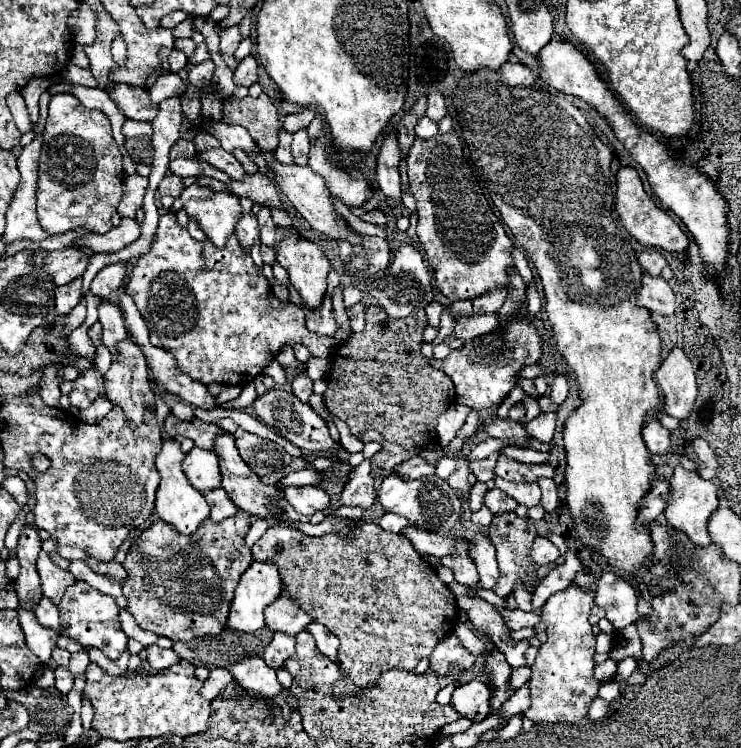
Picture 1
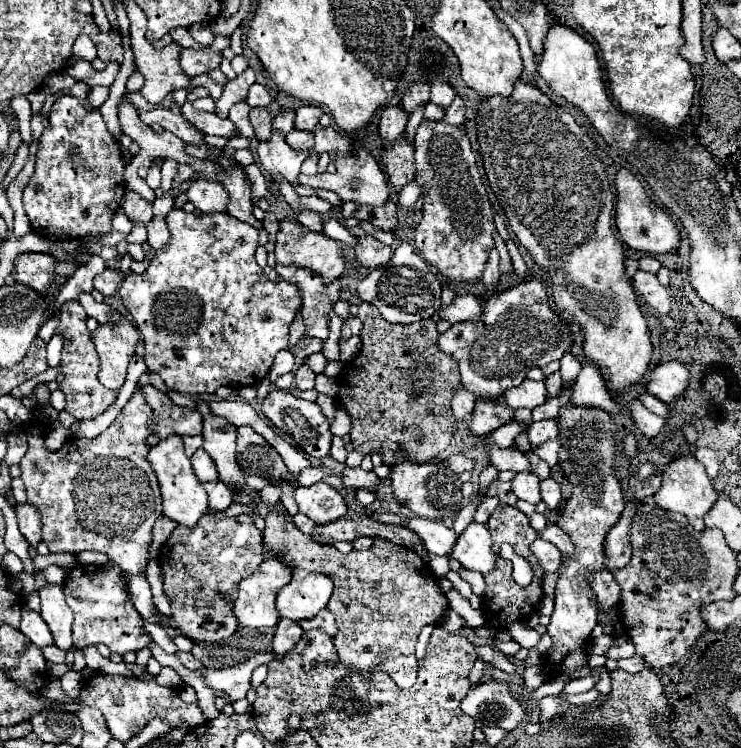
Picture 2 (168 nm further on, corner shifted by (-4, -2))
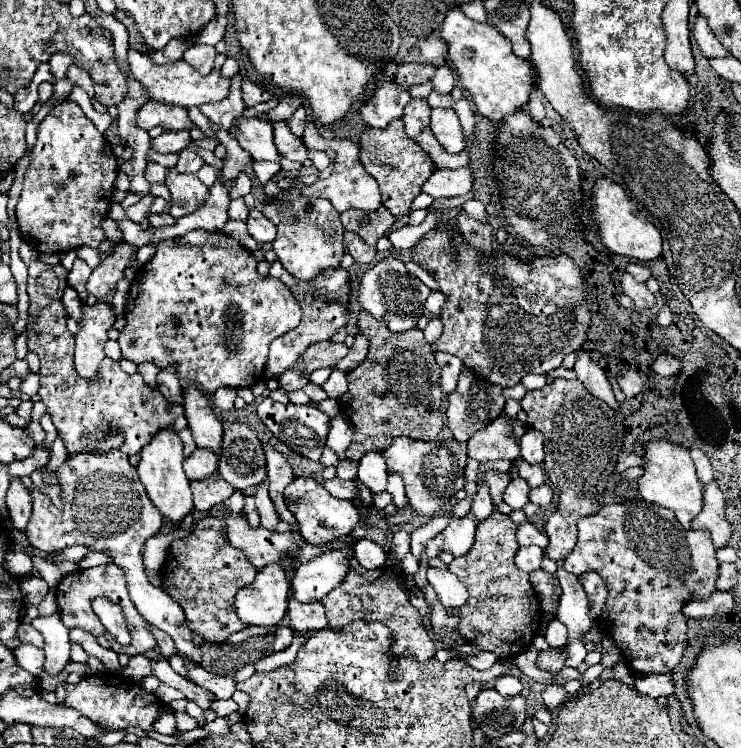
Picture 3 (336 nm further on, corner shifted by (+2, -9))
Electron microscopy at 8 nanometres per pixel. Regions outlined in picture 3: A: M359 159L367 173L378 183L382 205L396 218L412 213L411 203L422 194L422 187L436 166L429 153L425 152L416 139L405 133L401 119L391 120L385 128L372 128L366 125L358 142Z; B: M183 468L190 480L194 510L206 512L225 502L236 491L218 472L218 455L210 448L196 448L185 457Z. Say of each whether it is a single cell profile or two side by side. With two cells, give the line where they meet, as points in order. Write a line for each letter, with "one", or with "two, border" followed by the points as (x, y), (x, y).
A: one
B: two, border (217, 472), (215, 471), (202, 479), (190, 481)

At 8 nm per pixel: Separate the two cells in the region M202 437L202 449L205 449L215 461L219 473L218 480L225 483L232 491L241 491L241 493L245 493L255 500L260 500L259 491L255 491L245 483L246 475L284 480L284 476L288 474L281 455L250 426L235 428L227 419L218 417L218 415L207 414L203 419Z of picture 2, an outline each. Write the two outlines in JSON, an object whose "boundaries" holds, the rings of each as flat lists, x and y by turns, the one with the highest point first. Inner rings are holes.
{"boundaries":[[[207,414,203,419,203,446,215,461,219,478,232,491,241,491,260,500,259,491,245,483,246,474,236,458,236,428,227,419]],[[250,426,236,428,236,458,246,475,282,479,288,474,281,455]]]}

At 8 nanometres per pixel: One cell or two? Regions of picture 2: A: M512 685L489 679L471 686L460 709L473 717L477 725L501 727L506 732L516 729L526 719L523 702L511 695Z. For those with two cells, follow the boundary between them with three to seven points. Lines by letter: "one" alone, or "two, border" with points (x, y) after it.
A: one

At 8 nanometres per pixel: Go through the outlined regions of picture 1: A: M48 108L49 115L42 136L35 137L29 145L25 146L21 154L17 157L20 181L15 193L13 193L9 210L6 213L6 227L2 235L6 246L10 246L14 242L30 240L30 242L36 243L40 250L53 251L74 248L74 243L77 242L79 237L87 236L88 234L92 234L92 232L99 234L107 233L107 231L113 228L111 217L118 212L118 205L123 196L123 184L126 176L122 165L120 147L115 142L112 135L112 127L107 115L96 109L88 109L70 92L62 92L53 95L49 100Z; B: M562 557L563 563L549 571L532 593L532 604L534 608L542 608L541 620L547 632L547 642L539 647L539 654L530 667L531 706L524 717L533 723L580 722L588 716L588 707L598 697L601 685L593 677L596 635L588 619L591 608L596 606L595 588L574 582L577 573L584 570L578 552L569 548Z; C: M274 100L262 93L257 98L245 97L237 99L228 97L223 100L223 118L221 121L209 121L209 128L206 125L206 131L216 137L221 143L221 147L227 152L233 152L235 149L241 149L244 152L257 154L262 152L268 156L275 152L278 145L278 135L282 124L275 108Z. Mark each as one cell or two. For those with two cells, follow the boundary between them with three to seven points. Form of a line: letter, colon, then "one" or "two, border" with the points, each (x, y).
A: two, border (42, 136), (35, 192), (38, 224), (50, 234), (64, 233), (77, 227), (92, 231)
B: two, border (574, 582), (561, 590), (557, 590), (542, 607)
C: two, border (221, 120), (242, 126), (250, 134), (260, 151)

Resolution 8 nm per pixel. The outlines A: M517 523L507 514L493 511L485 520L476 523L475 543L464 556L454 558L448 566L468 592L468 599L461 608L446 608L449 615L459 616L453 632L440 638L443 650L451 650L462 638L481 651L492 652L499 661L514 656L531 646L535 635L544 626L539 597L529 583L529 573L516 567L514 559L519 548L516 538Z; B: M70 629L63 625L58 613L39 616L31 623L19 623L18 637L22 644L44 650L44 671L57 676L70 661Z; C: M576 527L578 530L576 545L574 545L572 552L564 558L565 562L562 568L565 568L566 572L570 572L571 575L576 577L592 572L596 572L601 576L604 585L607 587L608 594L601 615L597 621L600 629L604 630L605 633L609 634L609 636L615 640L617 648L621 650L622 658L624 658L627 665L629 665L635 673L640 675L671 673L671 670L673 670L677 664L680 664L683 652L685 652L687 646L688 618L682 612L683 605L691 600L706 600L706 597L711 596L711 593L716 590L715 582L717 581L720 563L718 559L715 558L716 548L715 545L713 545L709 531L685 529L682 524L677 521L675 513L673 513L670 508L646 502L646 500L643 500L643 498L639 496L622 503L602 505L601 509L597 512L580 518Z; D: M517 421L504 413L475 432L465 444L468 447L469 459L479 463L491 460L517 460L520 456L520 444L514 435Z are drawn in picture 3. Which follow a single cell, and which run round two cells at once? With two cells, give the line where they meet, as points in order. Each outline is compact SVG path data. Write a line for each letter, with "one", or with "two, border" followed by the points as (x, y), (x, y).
A: one
B: two, border (30, 623), (42, 636), (43, 648)
C: one
D: one

